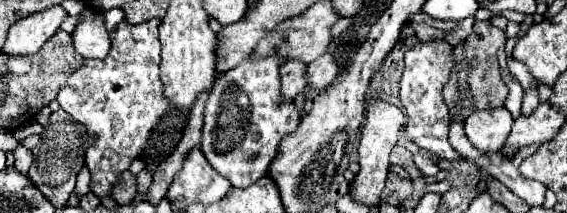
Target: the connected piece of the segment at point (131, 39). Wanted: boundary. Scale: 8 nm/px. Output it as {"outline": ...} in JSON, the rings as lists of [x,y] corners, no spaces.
{"outline":[[[126,19],[120,21],[112,31],[112,47],[110,53],[104,59],[84,59],[82,67],[76,69],[66,85],[58,91],[58,103],[60,107],[72,115],[78,123],[86,127],[86,131],[94,137],[92,145],[86,149],[86,165],[92,173],[90,189],[98,197],[108,197],[112,193],[112,185],[124,173],[130,163],[140,157],[148,133],[156,127],[160,117],[170,109],[168,99],[164,97],[164,85],[160,81],[160,39],[158,39],[158,27],[162,19],[150,19],[142,25],[130,25]]]}

